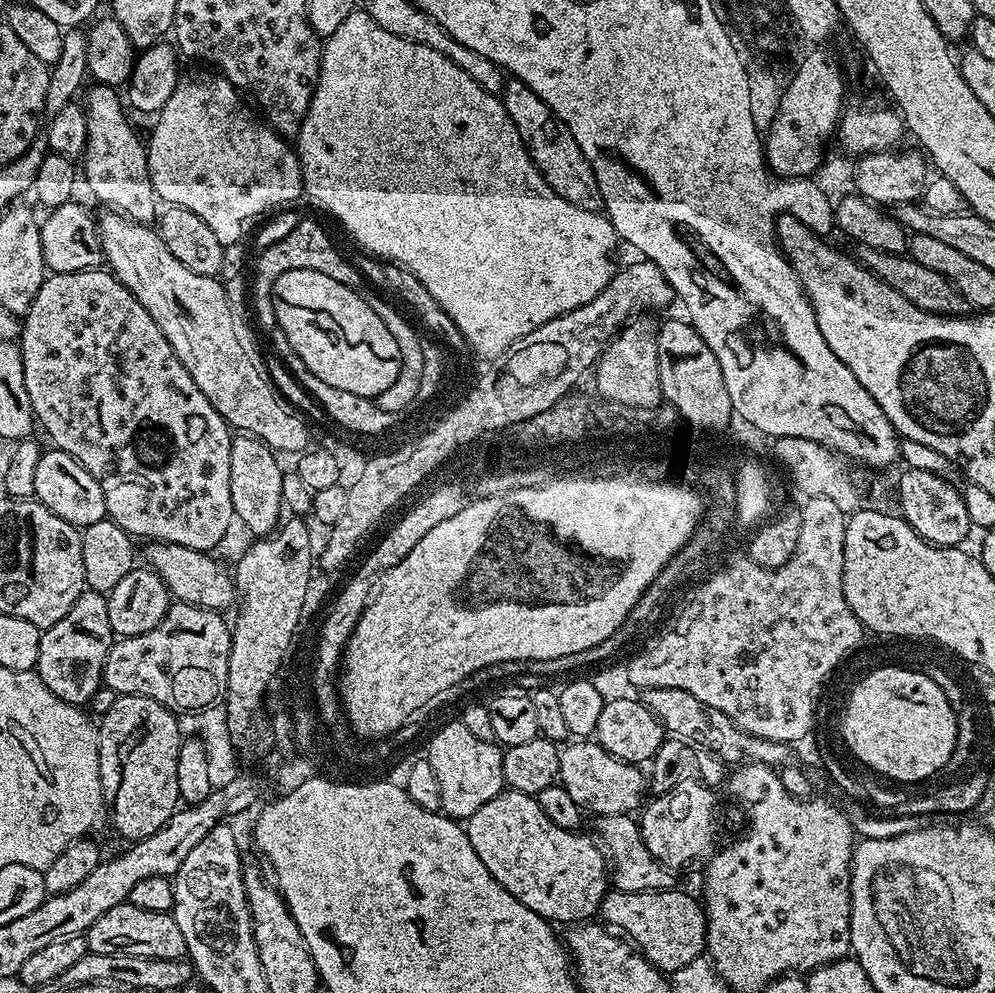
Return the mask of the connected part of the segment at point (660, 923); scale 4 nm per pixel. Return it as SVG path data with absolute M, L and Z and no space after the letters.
M681 890L663 892L609 891L600 904L599 915L609 929L623 934L655 968L665 974L705 955L708 942L708 918L699 899Z

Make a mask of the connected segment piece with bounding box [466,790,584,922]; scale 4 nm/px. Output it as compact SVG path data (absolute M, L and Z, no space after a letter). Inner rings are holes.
M501 790L492 796L490 802L482 806L466 822L466 831L470 838L470 846L486 862L486 870L494 874L494 878L518 902L530 906L534 914L552 922L552 882L560 876L560 866L572 866L570 858L576 858L576 850L582 850L582 834L579 831L562 830L562 826L554 826L550 818L538 806L535 796L527 796L521 792ZM562 854L572 854L562 858Z

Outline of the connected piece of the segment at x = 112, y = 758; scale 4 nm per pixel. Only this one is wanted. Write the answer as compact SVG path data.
M116 696L113 701L113 704L105 710L104 717L98 720L100 729L100 781L107 799L110 801L110 820L112 816L112 824L116 827L117 834L125 836L128 842L135 842L148 838L166 825L167 820L175 814L178 805L181 803L180 791L178 790L178 750L180 749L182 735L179 730L177 713L166 706L162 706L162 702L158 702L153 696Z

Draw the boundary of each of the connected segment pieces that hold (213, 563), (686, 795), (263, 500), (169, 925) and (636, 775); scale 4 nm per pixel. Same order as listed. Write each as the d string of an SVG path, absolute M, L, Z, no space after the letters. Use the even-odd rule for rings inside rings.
M152 542L147 545L148 549L142 552L147 563L153 572L156 572L165 586L168 587L169 597L173 601L182 604L193 604L199 608L210 608L213 610L225 610L224 608L233 607L238 593L233 580L228 572L223 568L215 555L190 550L190 546L178 546L177 544L161 544Z
M686 780L666 793L653 795L653 800L643 805L638 816L642 842L646 842L646 850L650 850L662 866L683 874L687 868L707 865L716 855L721 841L720 800L715 794L707 784Z
M233 435L230 446L230 498L232 511L249 528L253 537L267 536L281 523L284 502L282 498L282 478L285 473L280 468L277 453L256 436Z
M129 902L114 906L102 914L86 931L88 950L94 954L130 954L134 958L181 958L185 955L182 930L178 930L178 922L172 917L171 911L159 912L134 906Z
M576 738L560 748L558 783L564 787L566 794L570 794L570 798L574 798L574 802L578 802L578 806L585 813L593 817L623 812L635 813L645 799L646 776L640 772L643 771L637 765L614 758L614 754L610 754L592 738Z

